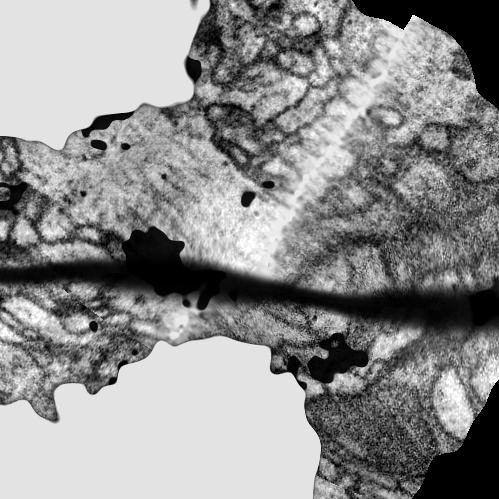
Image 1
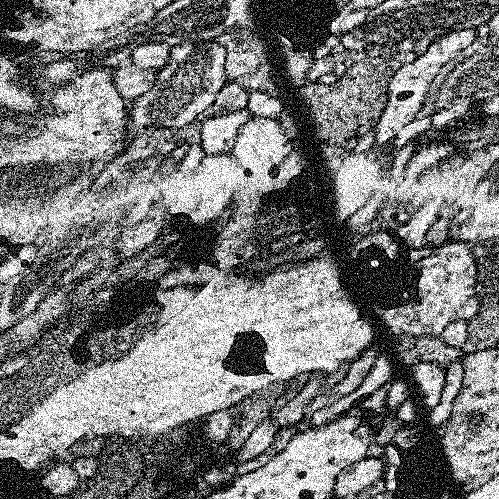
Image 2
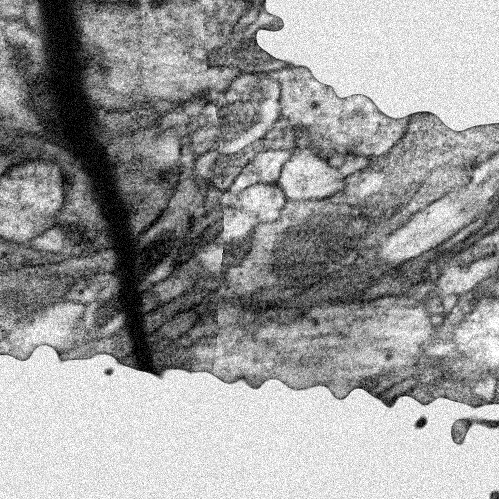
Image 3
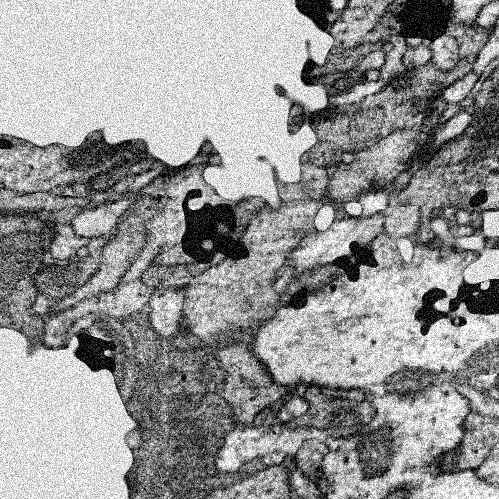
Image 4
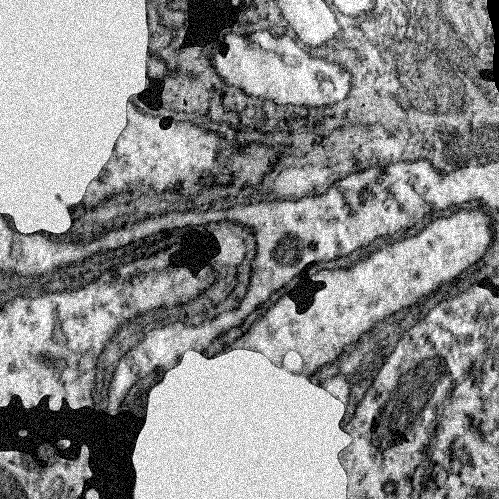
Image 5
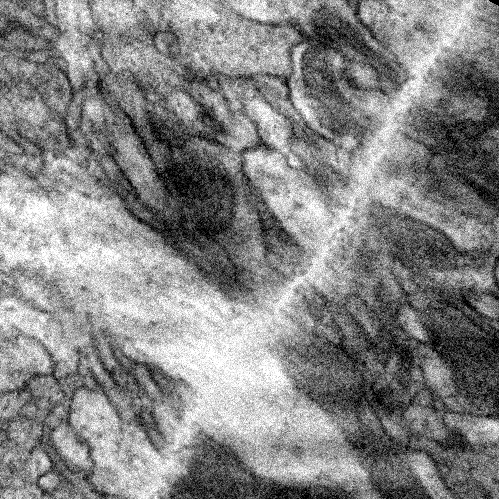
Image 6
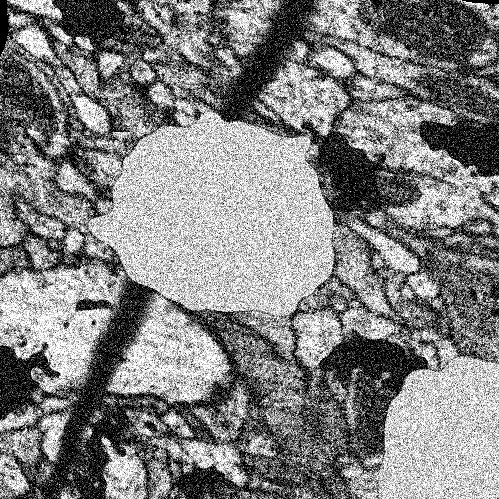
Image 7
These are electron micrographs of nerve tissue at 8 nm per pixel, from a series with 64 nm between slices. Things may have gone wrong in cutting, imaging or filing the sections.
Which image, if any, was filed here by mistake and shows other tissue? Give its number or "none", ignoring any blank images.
5

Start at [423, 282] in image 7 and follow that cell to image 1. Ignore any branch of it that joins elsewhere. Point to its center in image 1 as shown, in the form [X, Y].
[343, 382]

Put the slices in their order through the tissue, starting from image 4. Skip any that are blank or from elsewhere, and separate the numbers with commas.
4, 7, 1, 6, 2, 3

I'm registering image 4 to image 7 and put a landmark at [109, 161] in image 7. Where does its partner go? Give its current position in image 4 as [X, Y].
[397, 139]

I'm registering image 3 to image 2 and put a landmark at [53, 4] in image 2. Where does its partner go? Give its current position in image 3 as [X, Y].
[123, 54]

